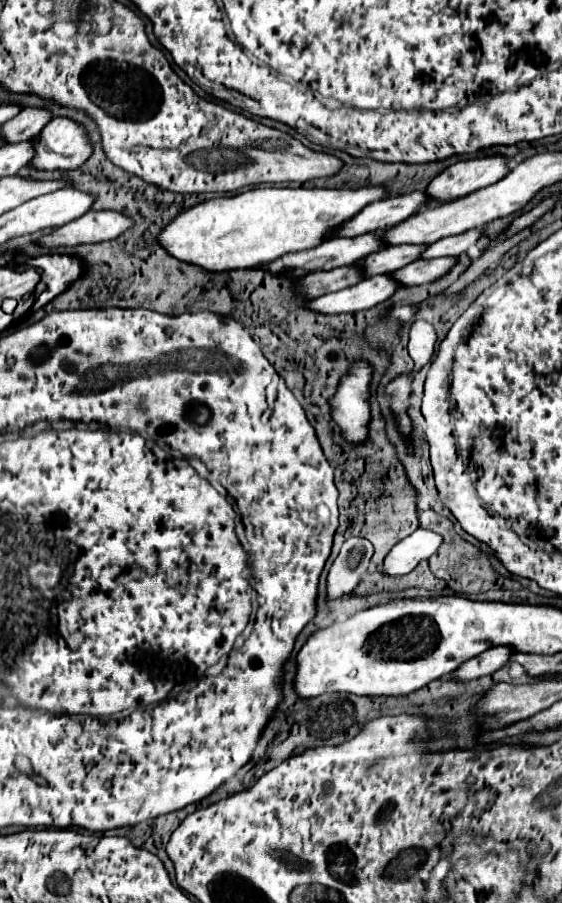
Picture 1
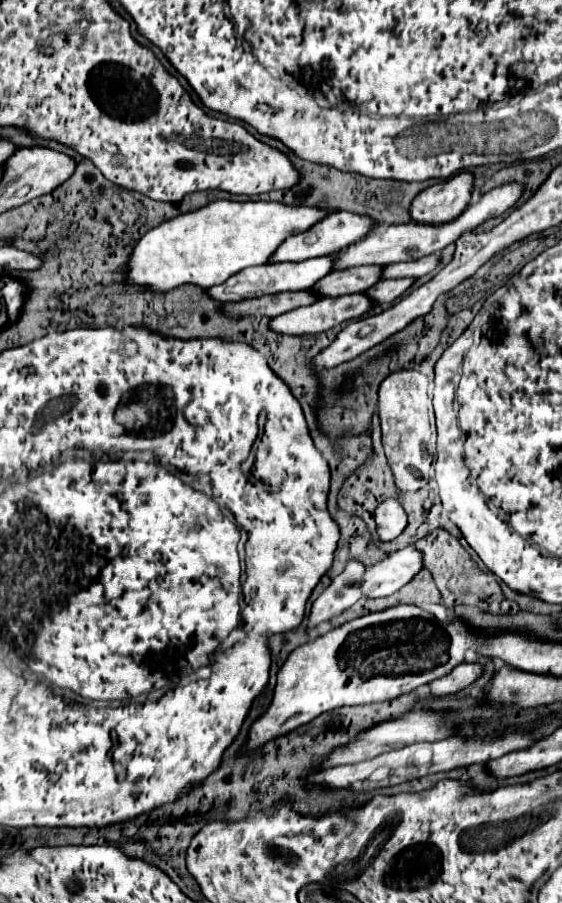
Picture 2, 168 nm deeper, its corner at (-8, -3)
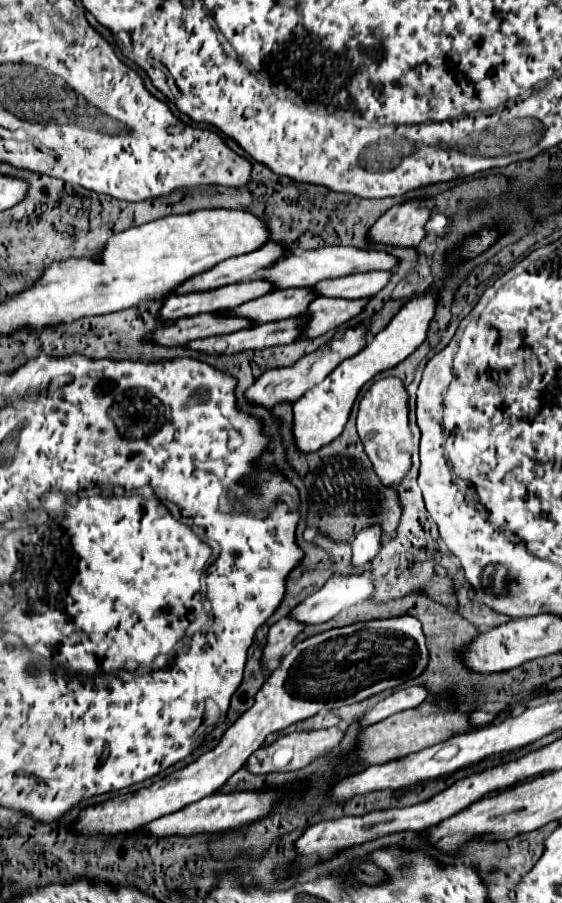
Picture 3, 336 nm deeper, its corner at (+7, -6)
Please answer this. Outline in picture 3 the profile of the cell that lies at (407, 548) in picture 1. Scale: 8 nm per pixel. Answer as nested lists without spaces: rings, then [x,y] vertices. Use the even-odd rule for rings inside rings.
[[[370,573],[332,577],[318,593],[306,597],[300,605],[296,605],[288,617],[302,625],[324,623],[338,615],[342,609],[366,601],[372,589],[374,585]]]

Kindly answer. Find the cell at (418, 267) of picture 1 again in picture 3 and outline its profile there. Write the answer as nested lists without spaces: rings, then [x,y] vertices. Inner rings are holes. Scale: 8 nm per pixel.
[[[316,297],[308,311],[302,315],[304,317],[304,339],[314,339],[320,337],[328,331],[338,329],[352,317],[356,317],[368,299],[356,299],[356,301],[346,301],[346,299],[328,299],[328,297]]]

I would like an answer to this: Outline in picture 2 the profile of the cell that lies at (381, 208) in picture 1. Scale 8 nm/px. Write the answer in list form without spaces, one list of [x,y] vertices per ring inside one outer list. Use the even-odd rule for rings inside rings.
[[[343,212],[331,214],[329,218],[309,228],[307,232],[287,238],[287,242],[283,242],[283,246],[279,246],[279,250],[273,254],[271,262],[301,262],[301,260],[315,258],[315,256],[337,254],[339,250],[345,250],[353,242],[359,242],[359,238],[365,238],[375,226],[377,222],[371,222],[371,218],[363,218],[363,214],[343,214]]]

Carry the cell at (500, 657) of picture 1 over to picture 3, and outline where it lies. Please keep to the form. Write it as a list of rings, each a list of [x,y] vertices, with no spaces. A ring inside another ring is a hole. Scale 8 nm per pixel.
[[[406,687],[406,689],[398,689],[394,691],[390,697],[386,697],[384,701],[376,703],[374,707],[370,707],[364,715],[360,715],[356,721],[366,727],[372,725],[376,721],[382,721],[384,717],[390,717],[394,713],[400,713],[404,709],[414,709],[418,707],[424,699],[428,697],[428,691],[424,687]]]

